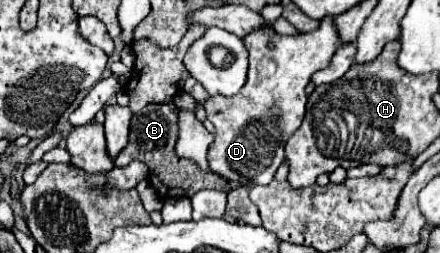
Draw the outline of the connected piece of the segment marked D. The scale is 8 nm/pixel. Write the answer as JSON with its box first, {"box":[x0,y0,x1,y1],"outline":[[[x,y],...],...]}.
{"box":[205,18,341,186],"outline":[[[323,18],[321,26],[309,34],[283,36],[283,34],[277,34],[269,26],[259,26],[259,28],[251,30],[249,34],[245,34],[241,40],[249,52],[249,74],[247,74],[245,86],[235,96],[217,94],[205,102],[207,118],[215,126],[215,140],[209,146],[207,160],[209,160],[211,170],[221,174],[227,180],[235,180],[245,186],[247,184],[249,186],[269,184],[273,180],[279,164],[285,160],[287,140],[301,126],[301,120],[305,114],[305,104],[307,104],[305,88],[317,70],[327,68],[331,64],[331,58],[337,52],[337,48],[341,46],[341,40],[339,40],[339,32],[333,24],[333,18]]]}

